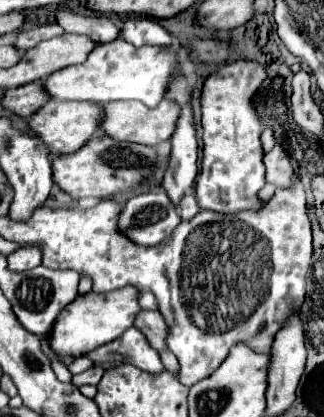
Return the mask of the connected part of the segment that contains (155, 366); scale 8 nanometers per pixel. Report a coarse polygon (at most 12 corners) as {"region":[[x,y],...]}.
{"region":[[137,328],[89,352],[97,364],[129,362],[159,374],[161,358]]}

